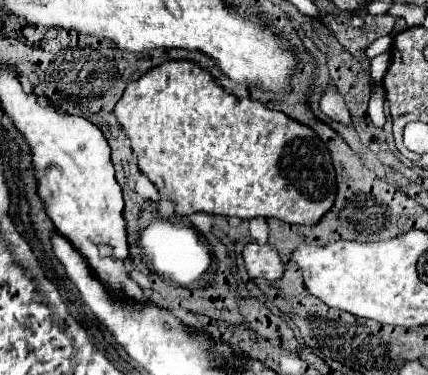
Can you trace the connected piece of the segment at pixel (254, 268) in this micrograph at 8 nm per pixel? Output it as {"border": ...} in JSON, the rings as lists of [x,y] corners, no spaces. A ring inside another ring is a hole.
{"border":[[[250,241],[246,243],[242,255],[244,255],[244,265],[250,277],[264,277],[274,281],[284,273],[284,265],[278,257],[278,251],[268,245],[258,245]]]}

